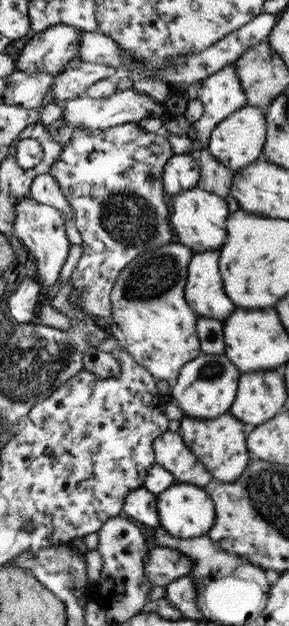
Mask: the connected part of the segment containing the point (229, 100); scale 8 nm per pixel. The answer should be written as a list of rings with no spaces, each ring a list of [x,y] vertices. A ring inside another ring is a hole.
[[[227,64],[205,79],[200,95],[204,110],[202,118],[193,123],[200,135],[201,149],[208,148],[211,133],[227,116],[245,107],[246,92],[242,88],[235,64]]]

